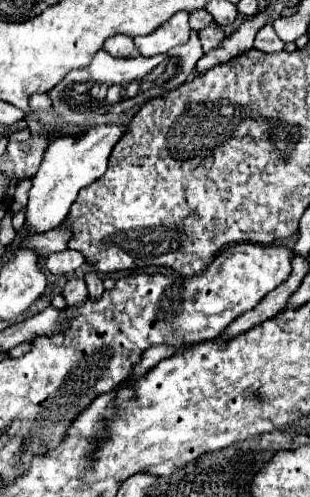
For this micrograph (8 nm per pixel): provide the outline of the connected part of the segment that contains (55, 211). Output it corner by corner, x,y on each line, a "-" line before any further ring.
129,122
93,124
83,134
59,136
47,146
41,166
37,174
31,178
29,204
25,210
25,236
43,234
63,224
79,190
105,174
107,158
127,128
129,128

